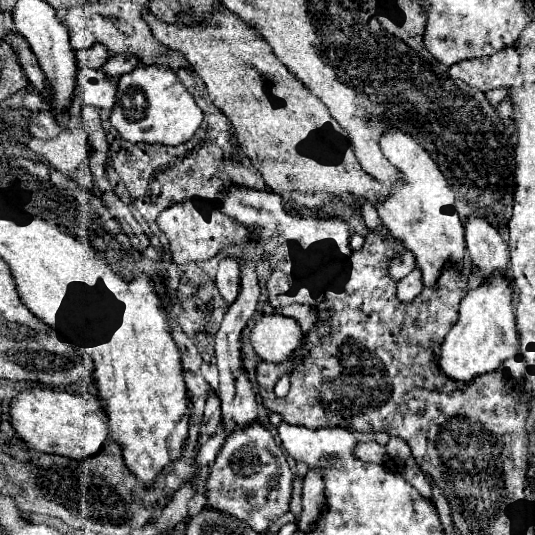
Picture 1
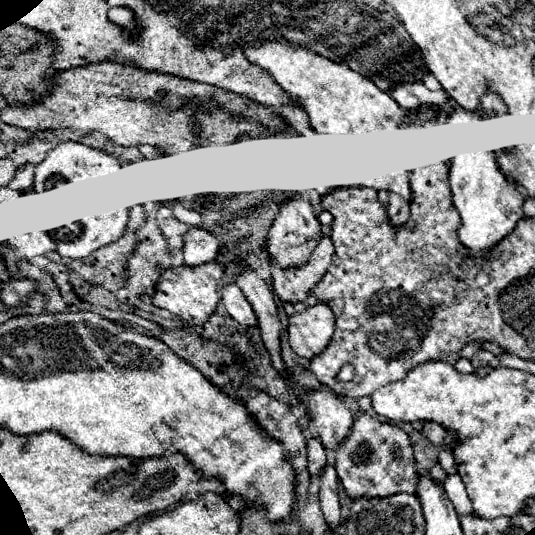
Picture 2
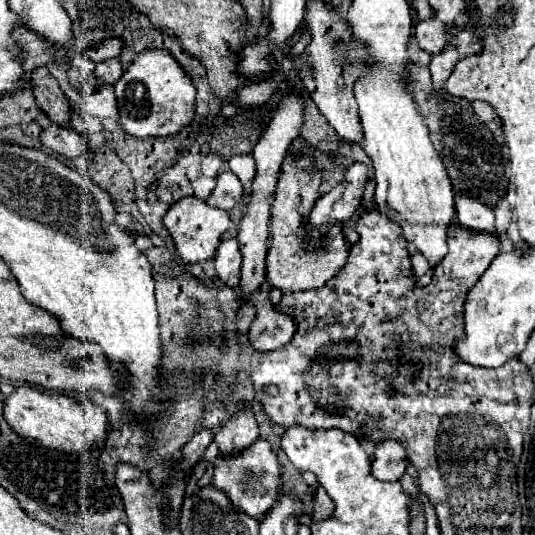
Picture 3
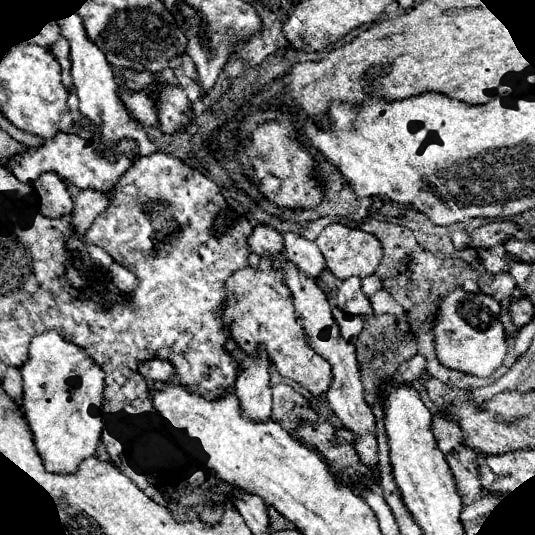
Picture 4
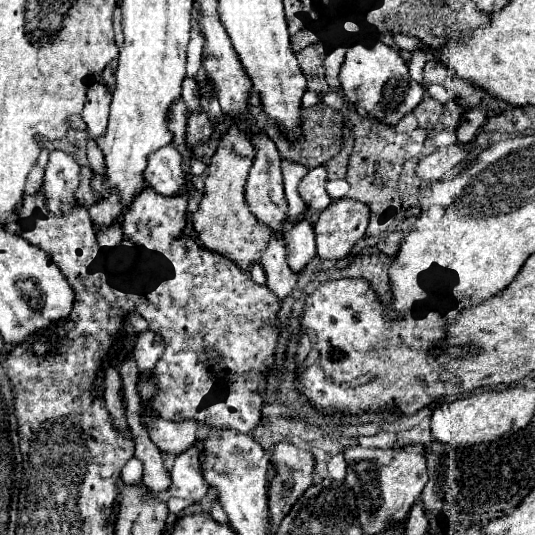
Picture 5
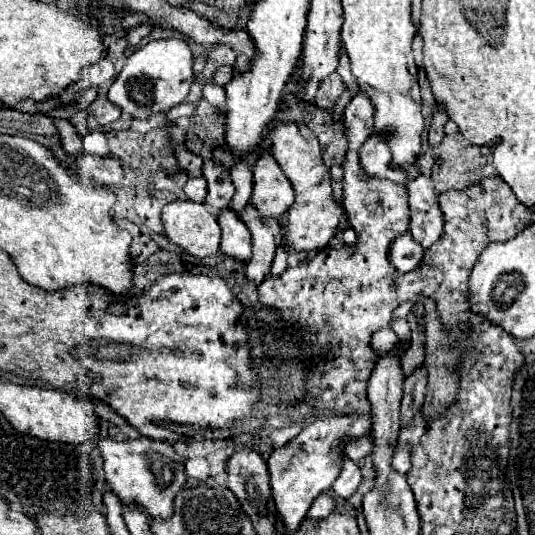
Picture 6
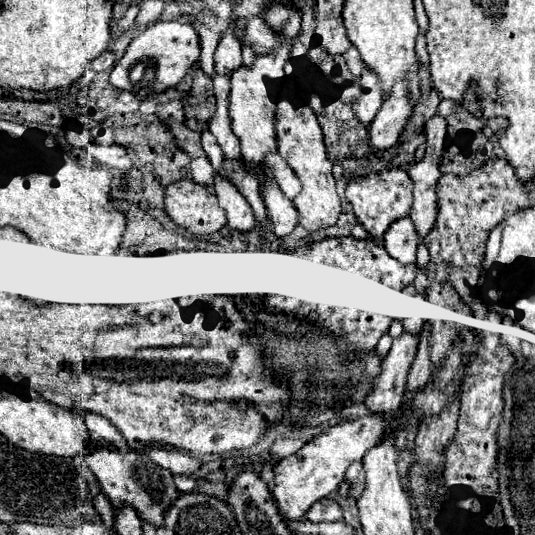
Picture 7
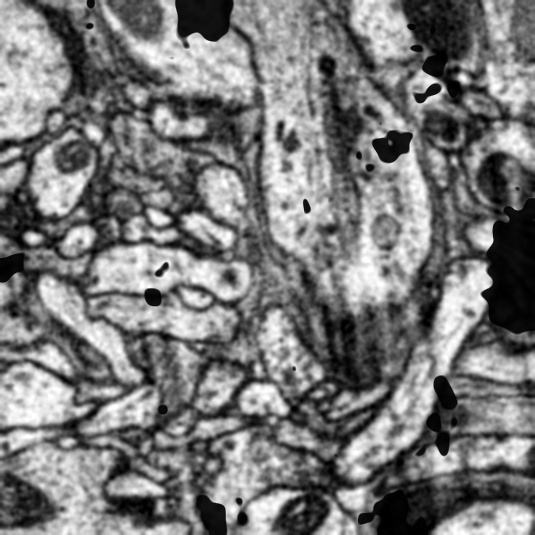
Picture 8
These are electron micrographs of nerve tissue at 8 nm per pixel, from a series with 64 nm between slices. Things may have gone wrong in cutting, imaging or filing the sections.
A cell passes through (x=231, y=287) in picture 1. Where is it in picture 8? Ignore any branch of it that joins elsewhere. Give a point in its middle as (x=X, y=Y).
(x=218, y=238)

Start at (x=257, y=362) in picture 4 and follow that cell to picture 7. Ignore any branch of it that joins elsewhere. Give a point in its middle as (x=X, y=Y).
(x=385, y=130)

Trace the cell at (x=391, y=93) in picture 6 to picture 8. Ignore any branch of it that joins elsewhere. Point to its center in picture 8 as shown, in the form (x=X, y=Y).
(x=25, y=395)

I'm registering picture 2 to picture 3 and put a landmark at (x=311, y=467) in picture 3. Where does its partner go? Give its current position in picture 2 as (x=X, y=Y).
(x=419, y=413)

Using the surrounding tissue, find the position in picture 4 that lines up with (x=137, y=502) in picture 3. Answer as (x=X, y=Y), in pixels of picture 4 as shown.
(x=216, y=4)

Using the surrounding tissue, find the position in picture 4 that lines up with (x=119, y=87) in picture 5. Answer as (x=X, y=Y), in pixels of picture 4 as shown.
(x=271, y=501)

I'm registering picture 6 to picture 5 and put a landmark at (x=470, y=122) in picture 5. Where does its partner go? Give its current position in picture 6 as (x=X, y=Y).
(x=64, y=122)

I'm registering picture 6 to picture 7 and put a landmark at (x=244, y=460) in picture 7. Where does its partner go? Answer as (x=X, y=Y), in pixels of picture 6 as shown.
(x=247, y=445)

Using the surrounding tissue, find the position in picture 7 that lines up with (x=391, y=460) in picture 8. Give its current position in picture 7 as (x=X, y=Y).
(x=471, y=376)

